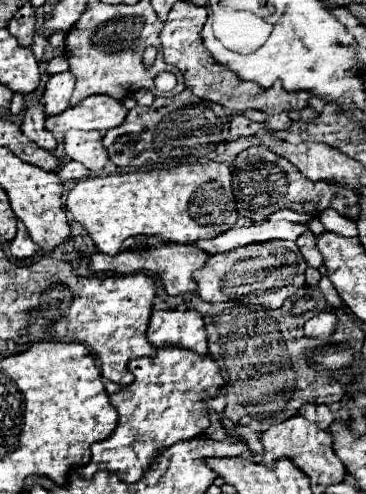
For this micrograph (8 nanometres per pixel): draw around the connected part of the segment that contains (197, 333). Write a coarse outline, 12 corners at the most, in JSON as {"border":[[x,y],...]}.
{"border":[[153,310],[153,346],[207,354],[207,332],[195,310]]}

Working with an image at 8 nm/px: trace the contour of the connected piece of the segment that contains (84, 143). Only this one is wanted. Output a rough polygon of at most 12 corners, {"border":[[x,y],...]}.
{"border":[[69,130],[71,160],[101,172],[109,160],[99,132]]}

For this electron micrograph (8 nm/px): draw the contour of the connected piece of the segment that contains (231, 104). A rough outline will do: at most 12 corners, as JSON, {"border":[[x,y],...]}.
{"border":[[175,4],[161,32],[163,60],[201,100],[233,112],[279,114],[307,92],[259,88],[211,60],[207,8]]}

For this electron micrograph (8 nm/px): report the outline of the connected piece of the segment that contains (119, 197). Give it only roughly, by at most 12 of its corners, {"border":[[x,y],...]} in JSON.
{"border":[[219,162],[87,178],[67,210],[99,252],[235,226]]}

